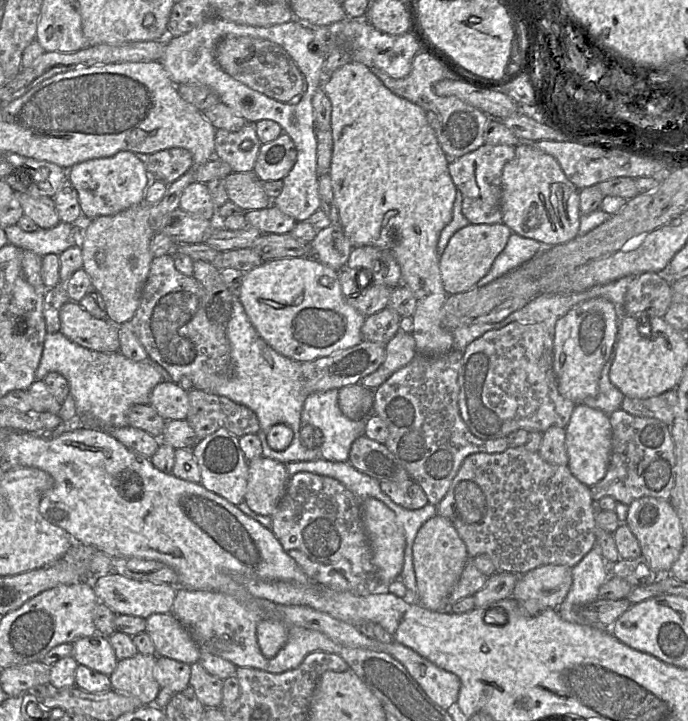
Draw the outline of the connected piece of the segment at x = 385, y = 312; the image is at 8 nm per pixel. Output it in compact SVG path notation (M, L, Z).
M388 306L367 316L361 327L362 341L371 341L385 346L404 326L404 319Z

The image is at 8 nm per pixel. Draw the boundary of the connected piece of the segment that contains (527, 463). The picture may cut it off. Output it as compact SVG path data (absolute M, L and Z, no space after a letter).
M523 445L509 446L501 453L475 453L467 456L444 498L436 505L437 514L447 518L456 529L459 537L465 543L469 558L486 555L495 566L496 572L511 572L518 576L543 565L575 566L596 544L596 523L594 519L594 500L591 498L590 488L579 482L566 465L552 465L544 461L538 452L530 452Z

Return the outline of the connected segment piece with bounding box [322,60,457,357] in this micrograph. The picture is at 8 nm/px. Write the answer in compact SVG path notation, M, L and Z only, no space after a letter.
M351 60L325 79L322 88L332 106L333 151L329 176L339 224L352 247L375 246L388 250L399 264L401 285L408 287L416 298L411 333L417 355L446 354L454 349L454 339L452 331L441 324L448 294L441 279L437 243L442 229L452 219L456 196L457 189L448 169L451 159L443 152L424 110L392 93L364 64Z

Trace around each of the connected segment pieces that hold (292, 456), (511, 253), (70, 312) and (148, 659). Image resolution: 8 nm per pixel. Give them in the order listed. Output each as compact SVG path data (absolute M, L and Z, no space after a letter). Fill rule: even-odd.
M238 297L233 301L226 335L230 343L233 375L225 382L217 384L212 391L205 392L227 397L250 408L256 414L260 426L257 436L262 445L262 456L283 464L321 458L319 448L305 447L299 436L301 412L308 395L304 388L301 363L277 353L259 336ZM275 424L286 424L293 431L291 443L282 451L271 449L267 443L267 433Z
M512 232L503 251L497 256L488 273L478 280L475 287L484 286L517 268L538 254L543 247L537 240L522 237Z
M68 301L60 310L60 332L78 345L98 352L120 350L119 326L97 319L79 303Z
M157 655L135 656L119 660L114 672L109 676L112 689L140 701L140 705L153 705L160 686L154 678Z

